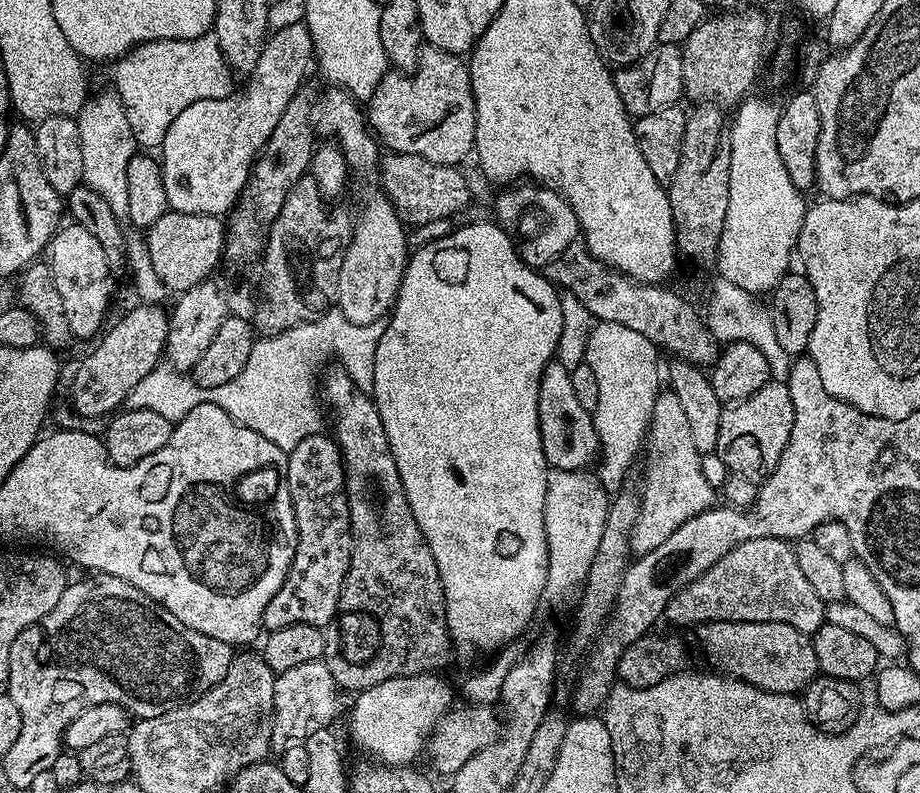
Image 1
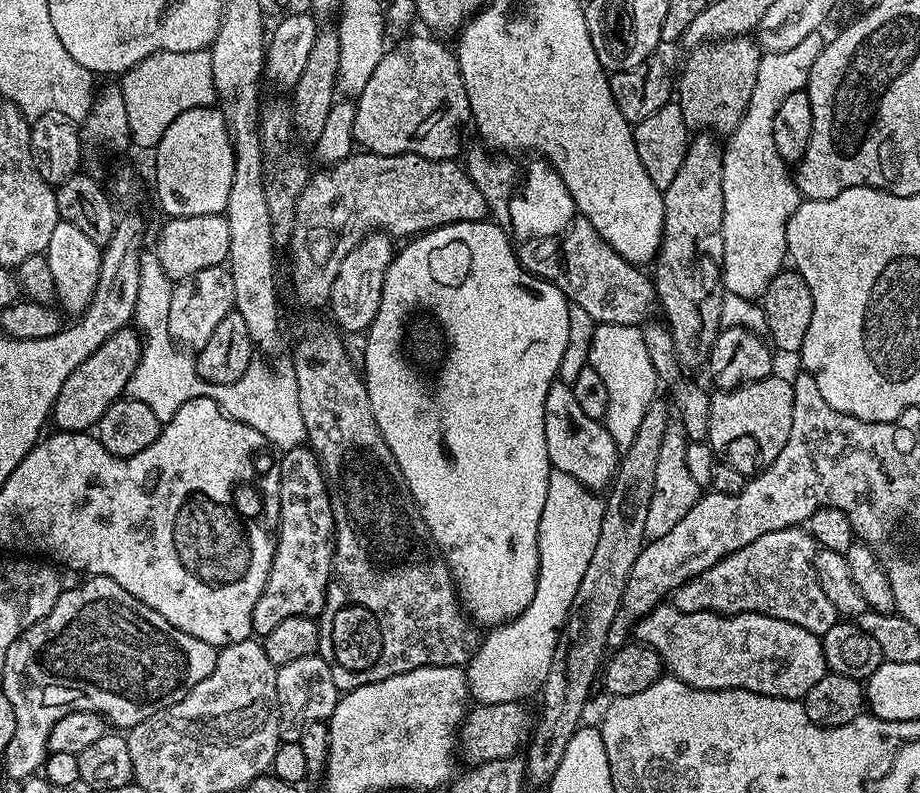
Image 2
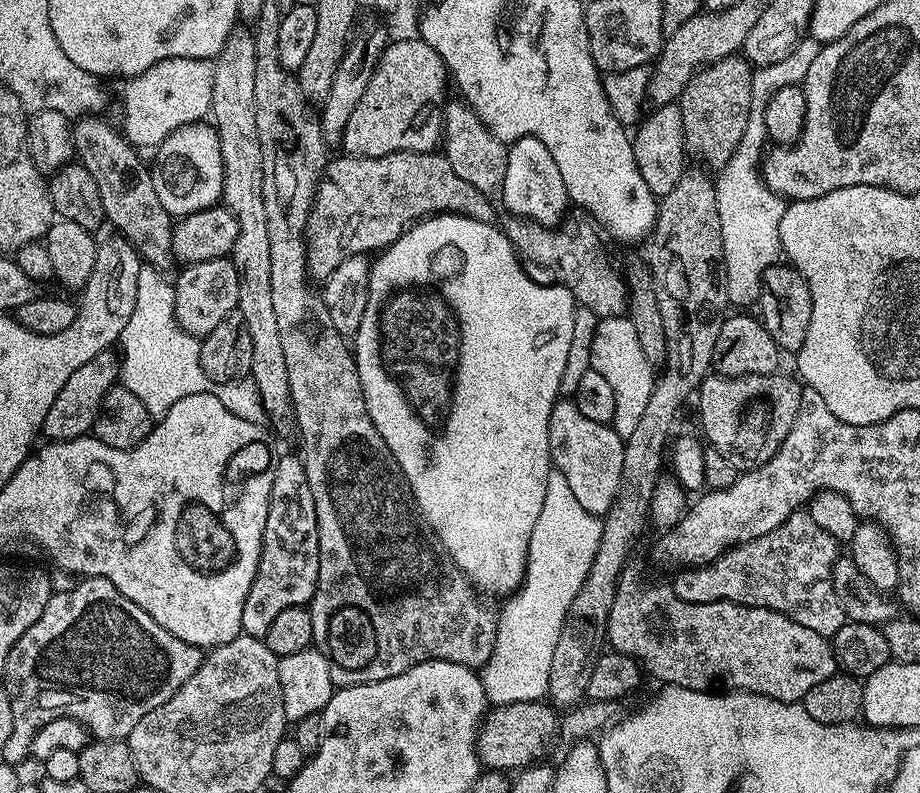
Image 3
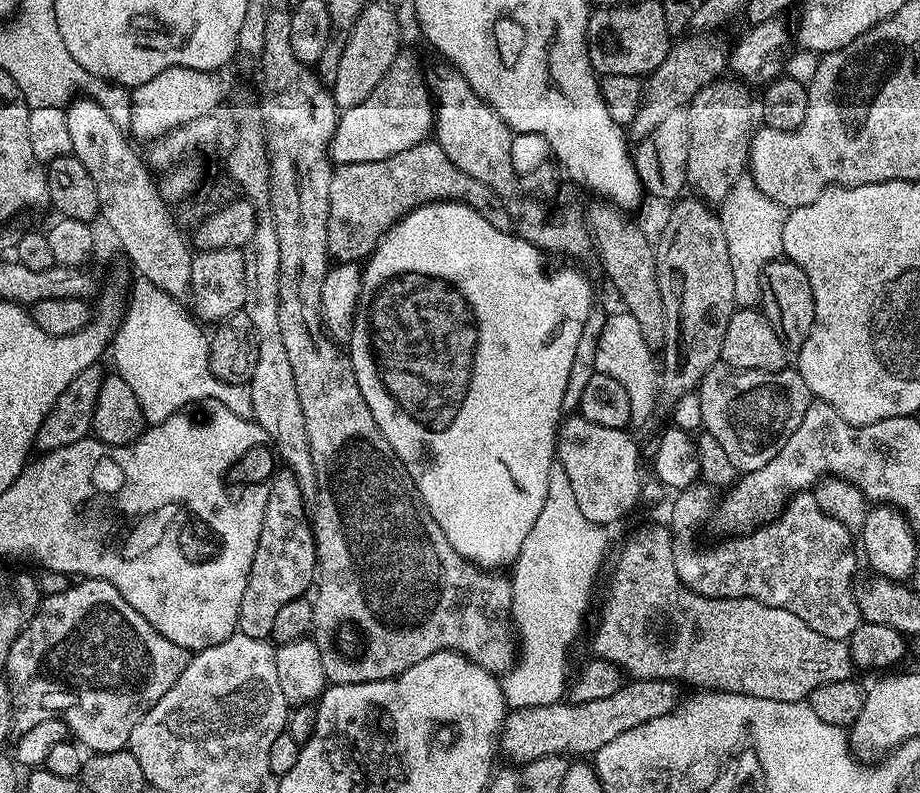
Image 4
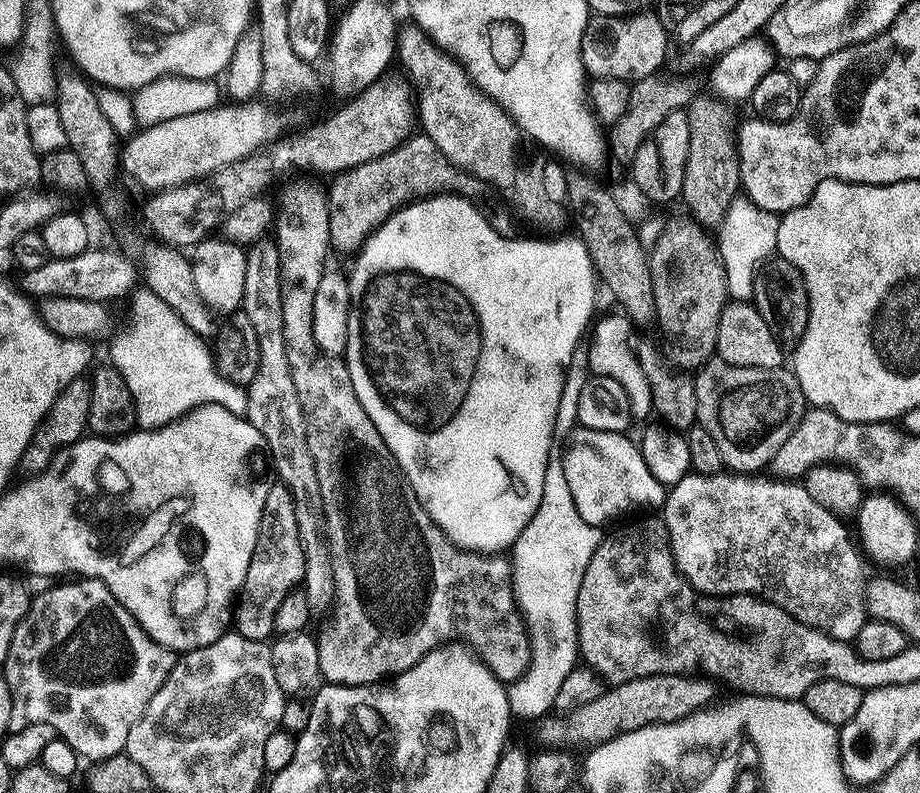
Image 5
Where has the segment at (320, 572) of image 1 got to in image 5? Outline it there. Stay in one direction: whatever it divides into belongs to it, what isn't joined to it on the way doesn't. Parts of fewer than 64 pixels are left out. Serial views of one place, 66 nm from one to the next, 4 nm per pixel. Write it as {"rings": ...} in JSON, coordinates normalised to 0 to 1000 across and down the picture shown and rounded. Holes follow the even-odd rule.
{"rings":[[[300,608],[292,614],[289,623],[289,633],[285,643],[283,667],[278,680],[278,692],[272,704],[272,714],[267,719],[265,738],[261,740],[259,748],[259,760],[254,767],[255,796],[273,807],[290,808],[297,801],[296,781],[302,769],[302,764],[307,764],[307,754],[311,754],[311,749],[317,747],[318,741],[323,740],[329,730],[330,695],[324,678],[323,660],[320,658],[320,636],[309,610]]]}

